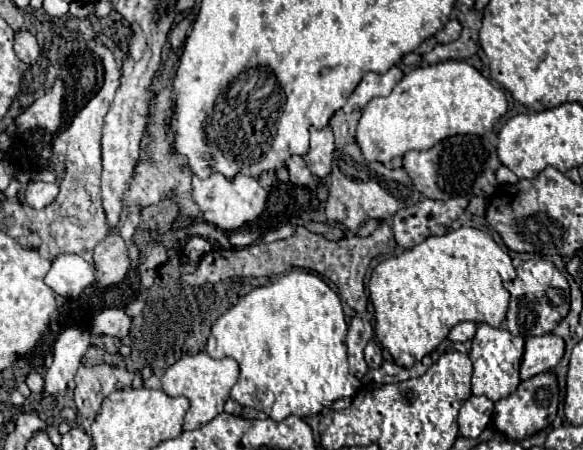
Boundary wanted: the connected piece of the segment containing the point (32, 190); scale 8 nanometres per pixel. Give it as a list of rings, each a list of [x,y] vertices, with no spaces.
[[[29,182],[25,190],[25,200],[33,208],[45,208],[49,206],[59,194],[57,184],[47,184],[47,182]]]

